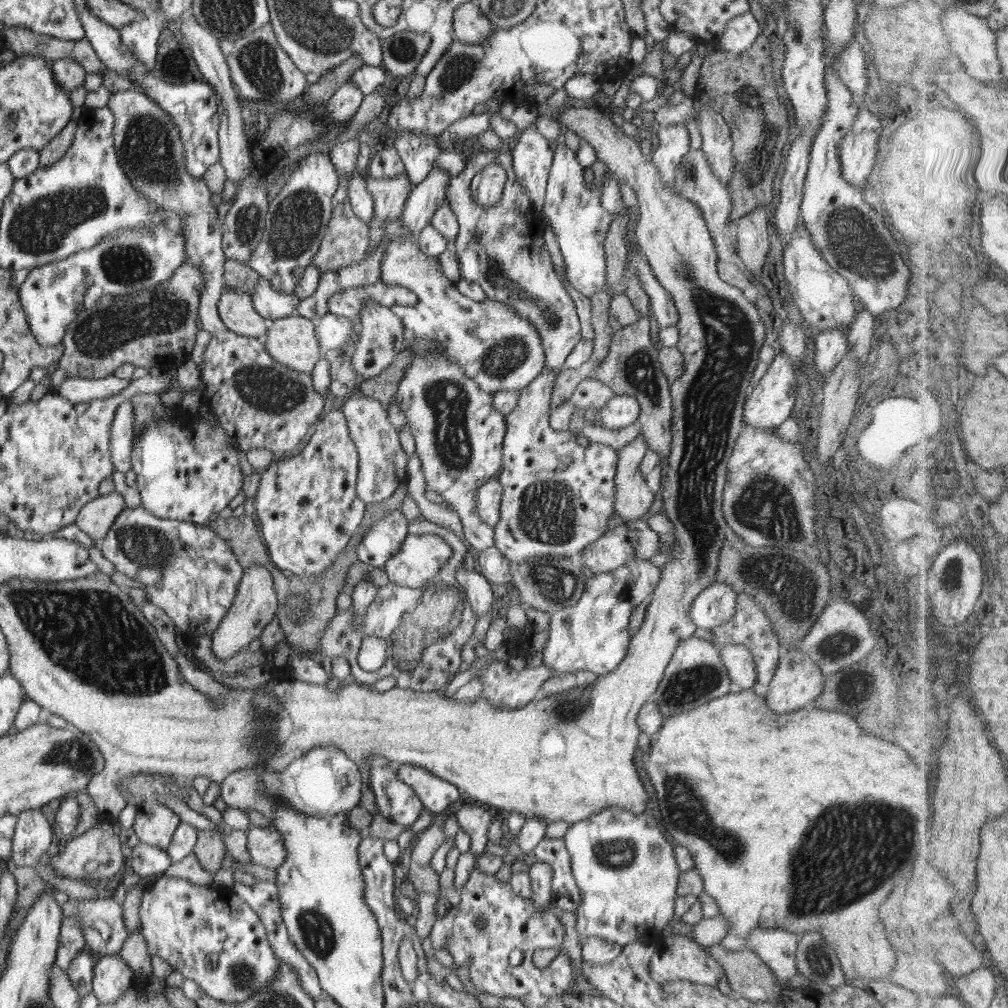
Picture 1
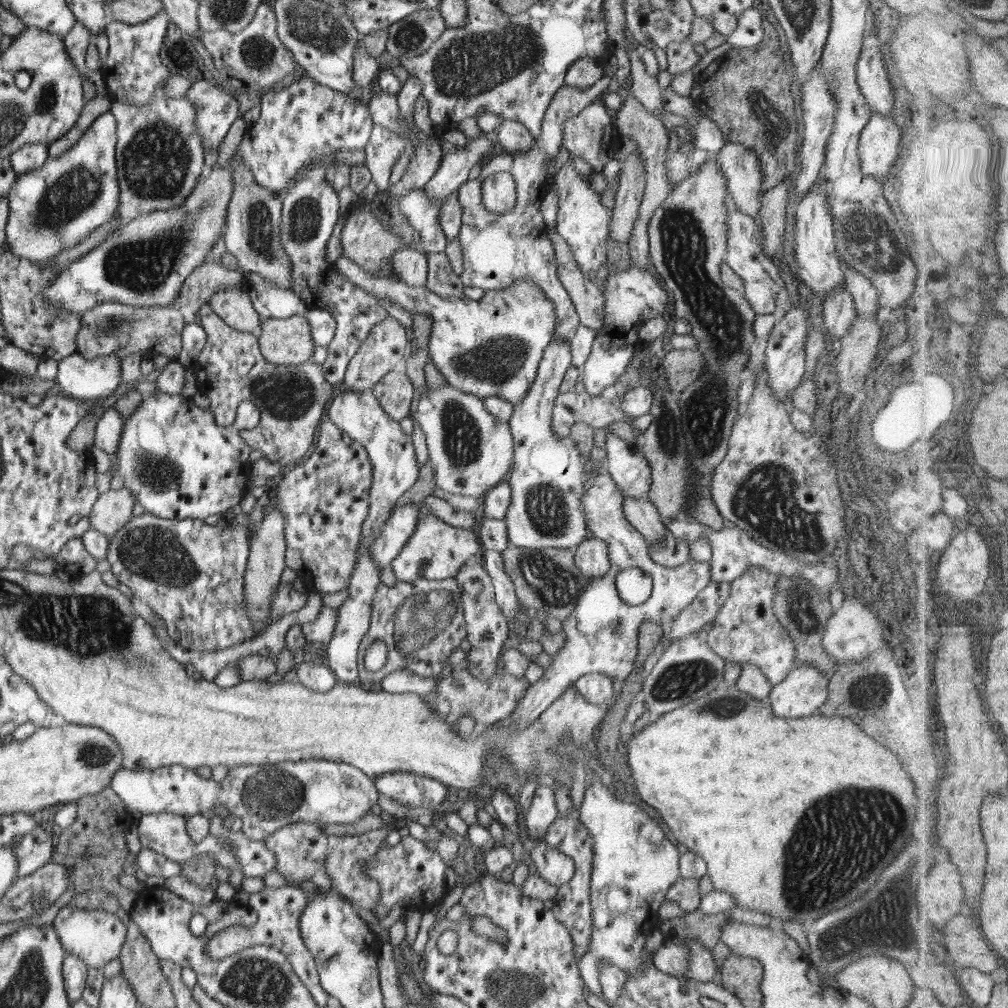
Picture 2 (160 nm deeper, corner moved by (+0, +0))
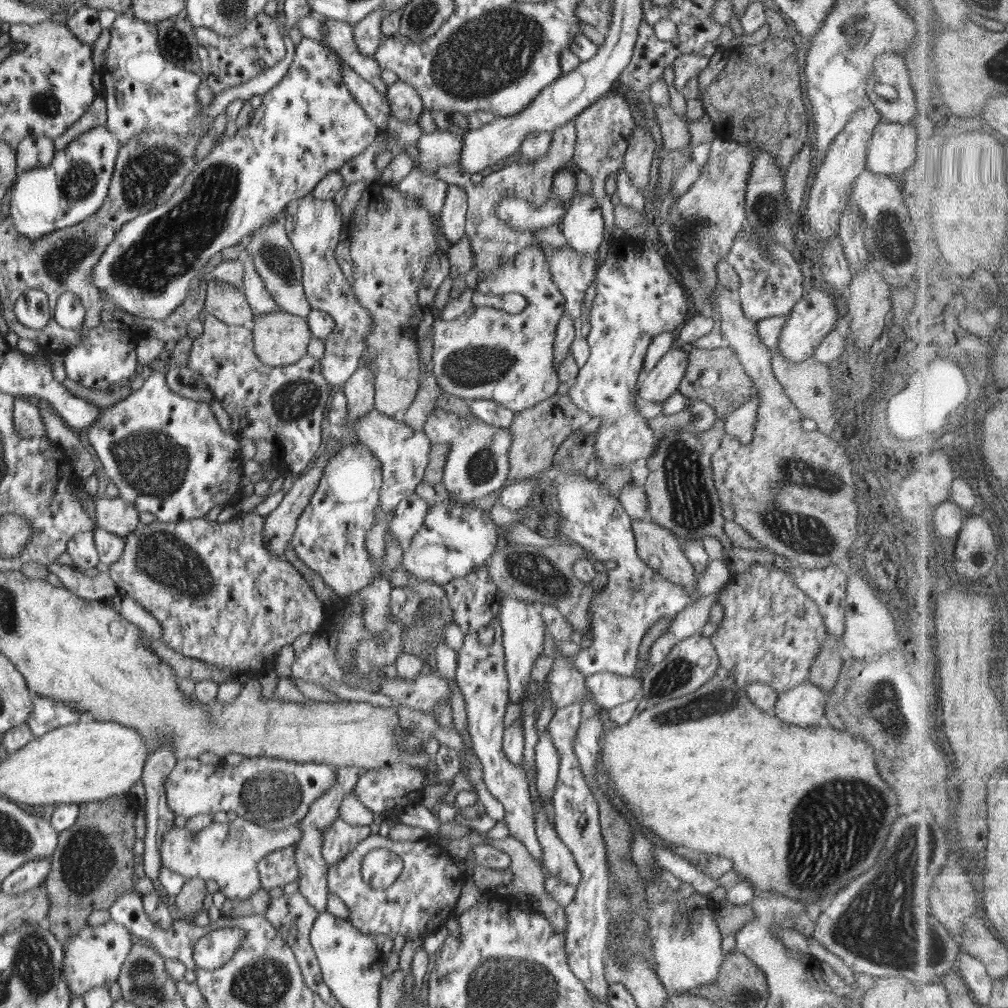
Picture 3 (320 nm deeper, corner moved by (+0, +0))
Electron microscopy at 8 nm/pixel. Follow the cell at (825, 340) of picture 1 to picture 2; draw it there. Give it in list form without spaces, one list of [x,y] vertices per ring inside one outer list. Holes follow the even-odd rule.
[[[844,283],[827,293],[823,300],[824,324],[835,341],[850,330],[855,319],[855,306],[851,292]]]

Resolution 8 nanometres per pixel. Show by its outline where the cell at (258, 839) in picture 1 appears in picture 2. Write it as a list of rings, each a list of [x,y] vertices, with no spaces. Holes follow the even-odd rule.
[[[304,821],[289,823],[264,838],[264,842],[276,857],[275,870],[284,874],[287,880],[291,880],[290,884],[300,884],[300,882],[320,878],[325,866],[329,844],[328,836],[322,831],[320,823]]]

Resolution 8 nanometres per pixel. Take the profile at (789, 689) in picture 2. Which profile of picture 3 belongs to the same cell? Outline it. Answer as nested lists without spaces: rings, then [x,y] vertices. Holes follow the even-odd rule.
[[[806,681],[779,693],[773,714],[796,726],[815,726],[824,716],[826,700],[818,685]]]

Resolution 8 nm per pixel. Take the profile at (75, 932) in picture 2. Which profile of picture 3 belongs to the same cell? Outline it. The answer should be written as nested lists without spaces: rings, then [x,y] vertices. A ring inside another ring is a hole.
[[[114,920],[98,926],[86,925],[78,934],[71,936],[65,946],[67,958],[64,961],[67,979],[71,985],[72,997],[83,997],[92,988],[106,986],[108,990],[117,982],[126,956],[135,939],[129,930]]]

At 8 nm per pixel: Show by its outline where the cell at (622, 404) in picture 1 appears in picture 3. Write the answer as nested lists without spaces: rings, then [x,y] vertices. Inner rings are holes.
[[[678,344],[670,349],[648,372],[647,378],[637,390],[642,401],[664,402],[676,392],[689,361],[689,348]],[[644,390],[644,392],[642,392]],[[644,394],[644,396],[642,396]]]

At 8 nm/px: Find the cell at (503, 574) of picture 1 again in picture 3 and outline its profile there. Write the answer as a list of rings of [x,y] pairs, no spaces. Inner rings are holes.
[[[500,598],[500,631],[505,651],[506,663],[504,665],[510,685],[510,698],[520,702],[524,689],[529,683],[532,666],[540,656],[550,652],[551,640],[539,605],[533,605],[529,601],[520,601],[514,598]]]

